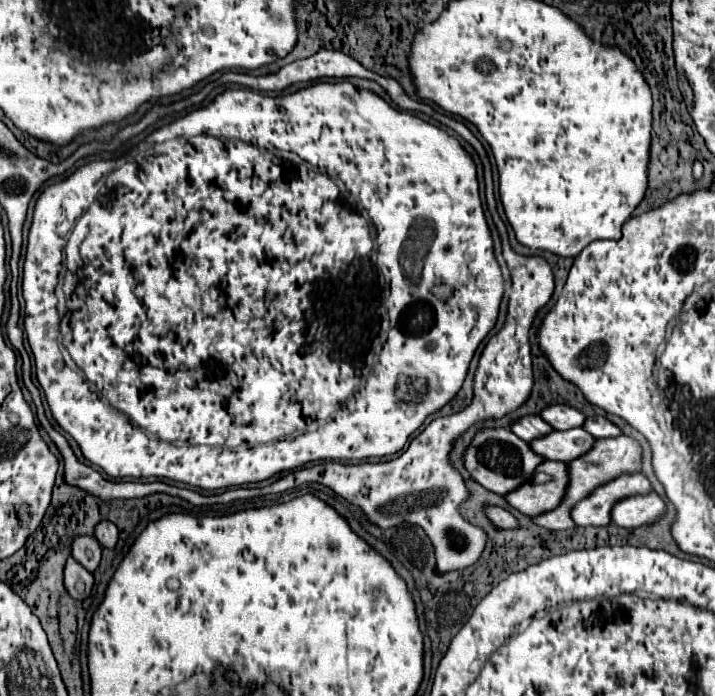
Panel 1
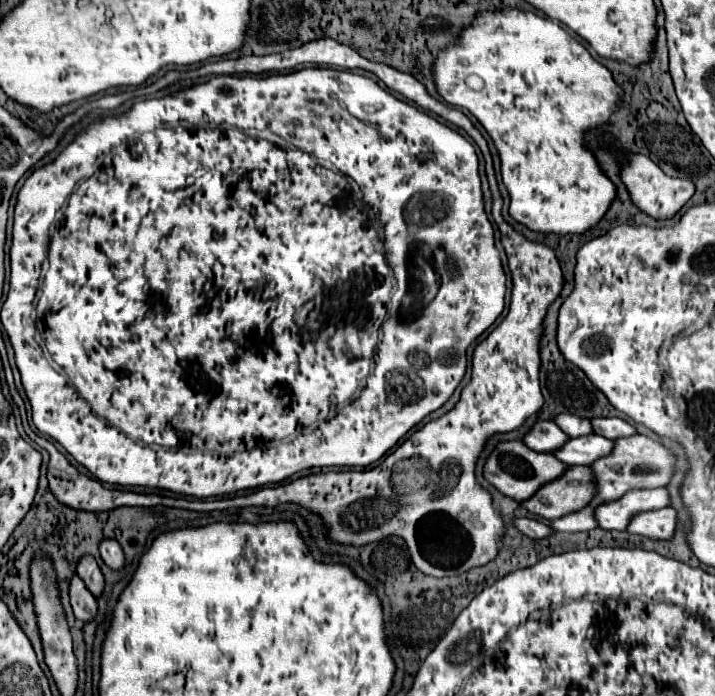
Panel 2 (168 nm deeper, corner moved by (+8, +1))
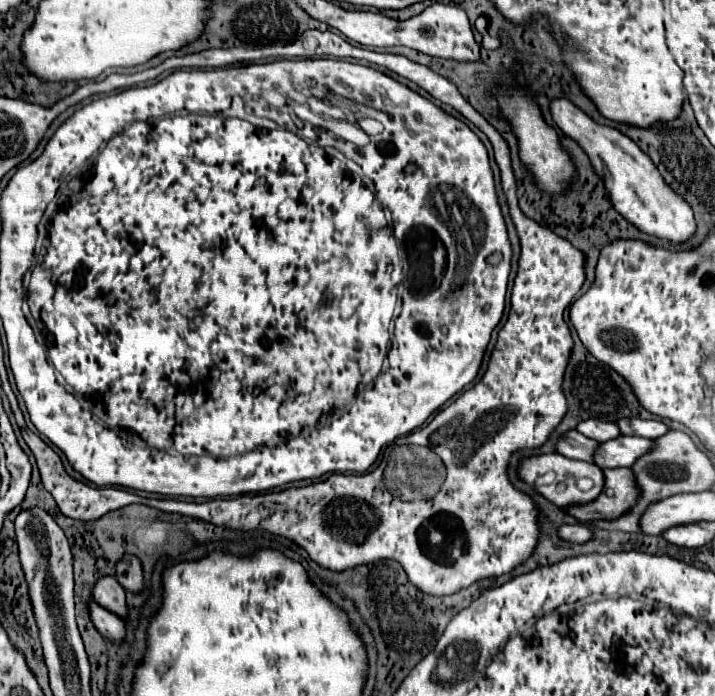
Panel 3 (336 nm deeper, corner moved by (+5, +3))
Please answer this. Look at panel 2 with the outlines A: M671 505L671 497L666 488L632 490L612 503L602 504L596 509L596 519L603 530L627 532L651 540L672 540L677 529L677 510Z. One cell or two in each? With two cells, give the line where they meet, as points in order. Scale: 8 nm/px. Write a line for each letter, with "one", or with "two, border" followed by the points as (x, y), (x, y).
A: two, border (669, 506), (639, 512), (630, 520), (626, 526), (626, 531)

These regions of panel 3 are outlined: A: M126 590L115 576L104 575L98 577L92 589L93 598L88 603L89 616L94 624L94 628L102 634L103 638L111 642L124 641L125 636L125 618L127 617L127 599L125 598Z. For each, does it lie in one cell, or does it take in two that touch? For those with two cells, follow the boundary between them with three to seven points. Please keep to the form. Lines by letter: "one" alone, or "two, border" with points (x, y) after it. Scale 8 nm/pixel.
A: two, border (91, 599), (107, 610), (115, 612), (123, 619)

